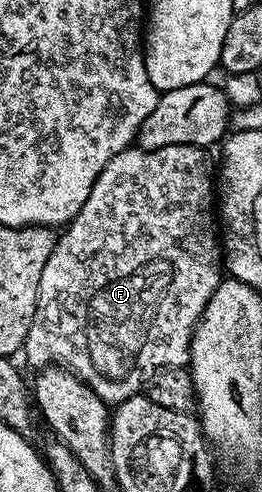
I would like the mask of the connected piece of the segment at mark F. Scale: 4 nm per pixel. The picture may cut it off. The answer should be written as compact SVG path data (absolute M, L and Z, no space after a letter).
M138 145L118 153L108 162L106 169L94 181L90 189L90 197L83 211L80 211L63 228L56 240L56 247L50 253L50 261L46 261L46 269L42 269L42 281L38 289L38 301L34 321L30 325L30 333L22 348L22 355L35 369L59 365L67 370L75 371L81 381L102 400L103 403L115 405L130 397L141 394L145 390L150 377L165 367L182 367L189 362L192 353L192 335L196 331L196 323L202 317L214 289L222 282L222 239L218 234L218 211L214 206L214 167L209 152L202 147L186 145L166 145L162 149L144 151Z

